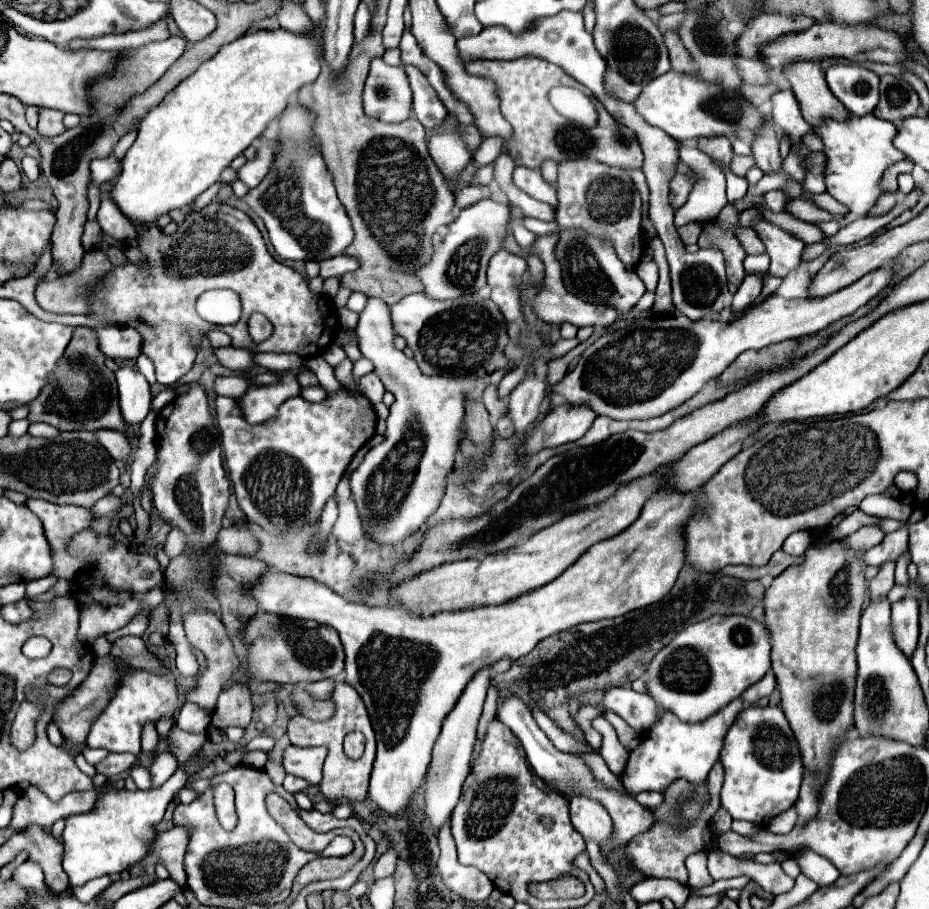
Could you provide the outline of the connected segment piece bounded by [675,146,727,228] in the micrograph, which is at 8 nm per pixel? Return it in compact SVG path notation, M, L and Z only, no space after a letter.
M681 146L679 154L681 154L681 162L695 172L697 182L685 206L681 206L675 212L677 228L687 222L715 218L717 212L721 212L721 208L727 204L725 172L695 146Z

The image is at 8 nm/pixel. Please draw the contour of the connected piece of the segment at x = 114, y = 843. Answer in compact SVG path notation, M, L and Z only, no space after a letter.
M189 768L177 770L157 790L109 792L101 796L101 800L91 812L69 816L61 840L65 848L65 872L69 876L71 886L85 884L87 880L103 874L121 874L139 866L147 858L155 840L155 824L161 822L167 804L175 798L175 792L179 792L185 786L189 772Z

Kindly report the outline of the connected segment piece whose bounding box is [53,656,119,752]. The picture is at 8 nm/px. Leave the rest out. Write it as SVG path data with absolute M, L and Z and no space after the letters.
M111 656L95 658L95 664L93 664L89 676L67 698L57 702L55 712L53 712L53 722L59 726L59 730L61 730L63 738L65 738L65 744L75 748L77 752L81 752L85 748L85 738L87 738L91 720L95 718L95 714L99 710L103 710L105 702L109 702L109 698L113 696L117 678L119 678L119 674L117 674L117 670L113 666L113 658Z

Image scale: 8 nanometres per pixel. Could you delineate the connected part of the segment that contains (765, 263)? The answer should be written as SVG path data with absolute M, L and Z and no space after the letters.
M755 254L755 256L745 258L745 270L747 272L759 272L759 270L767 270L767 268L769 268L769 256L767 254Z

